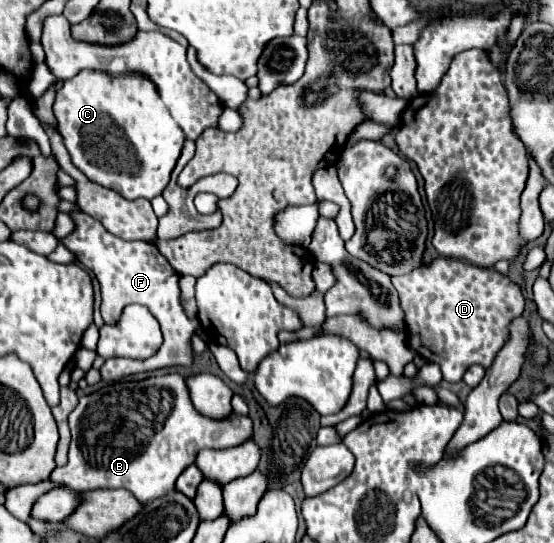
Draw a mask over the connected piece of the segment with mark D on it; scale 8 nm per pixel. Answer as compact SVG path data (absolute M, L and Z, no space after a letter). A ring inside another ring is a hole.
M443 256L433 260L433 264L391 280L407 316L407 344L425 360L437 362L447 382L459 382L463 370L471 364L489 368L499 348L507 342L511 320L521 316L525 306L521 288L503 274Z

